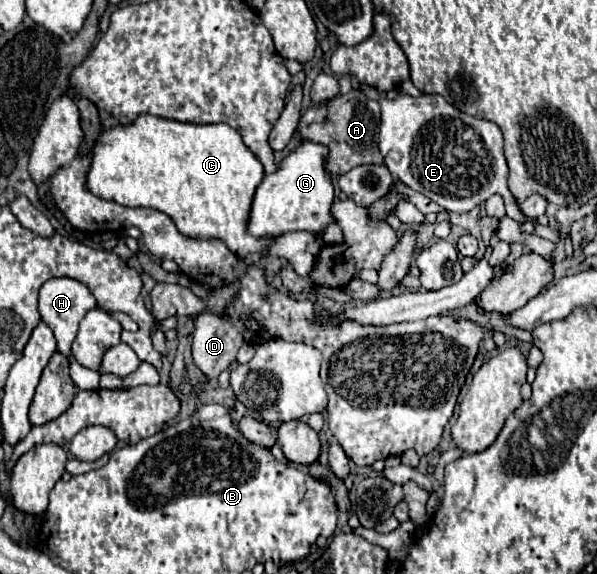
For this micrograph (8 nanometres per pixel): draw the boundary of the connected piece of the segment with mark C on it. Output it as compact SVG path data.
M139 115L133 125L113 127L101 133L93 149L93 163L87 175L87 187L93 195L115 201L125 207L153 207L167 213L177 229L193 239L221 239L235 255L267 251L275 237L253 237L247 231L251 201L257 185L265 177L259 157L255 157L235 129L227 123L195 125L171 121L155 115Z

